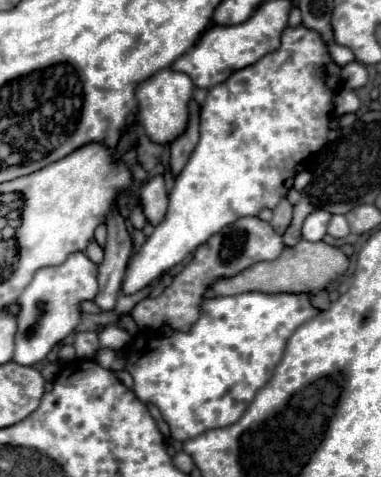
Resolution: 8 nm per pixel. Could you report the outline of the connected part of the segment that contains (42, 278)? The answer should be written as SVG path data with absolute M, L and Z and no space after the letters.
M76 251L58 267L42 267L24 293L18 297L18 335L14 361L20 365L40 363L56 343L68 337L80 323L82 299L92 301L98 293L98 267L86 259L84 251Z

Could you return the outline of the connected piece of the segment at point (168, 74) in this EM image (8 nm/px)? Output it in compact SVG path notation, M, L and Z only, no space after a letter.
M162 69L156 75L152 75L148 81L138 85L138 89L136 89L136 101L140 107L138 119L142 123L144 133L150 137L150 141L154 141L158 145L168 145L178 135L182 135L182 131L186 131L188 119L190 119L188 103L192 99L192 91L194 91L192 79L188 75L176 73L172 69Z

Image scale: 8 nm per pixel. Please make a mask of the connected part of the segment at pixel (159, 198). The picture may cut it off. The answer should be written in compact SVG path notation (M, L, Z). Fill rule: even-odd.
M156 175L148 183L144 183L140 191L140 201L146 221L152 223L154 227L162 223L162 215L166 215L168 207L168 191L164 187L164 175Z

